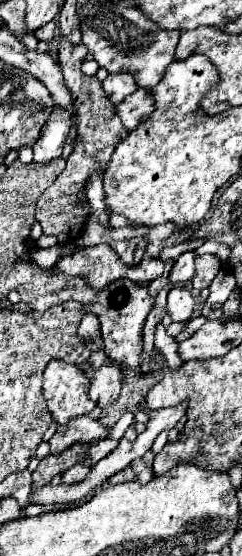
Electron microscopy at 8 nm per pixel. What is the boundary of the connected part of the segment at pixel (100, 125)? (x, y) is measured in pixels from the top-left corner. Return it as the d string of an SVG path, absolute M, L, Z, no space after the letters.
M59 41L59 65L65 77L65 85L71 93L73 107L75 107L75 123L77 123L77 139L73 153L67 157L67 165L63 173L53 181L51 187L45 189L41 199L37 201L37 221L43 227L45 235L55 235L59 243L69 245L73 243L87 221L87 209L83 203L79 203L79 197L85 193L89 175L103 173L105 165L109 163L111 153L115 147L127 137L127 129L123 127L121 119L117 117L115 105L105 97L101 81L97 77L87 77L81 71L81 65L85 61L87 49L85 45L71 45L65 41Z

